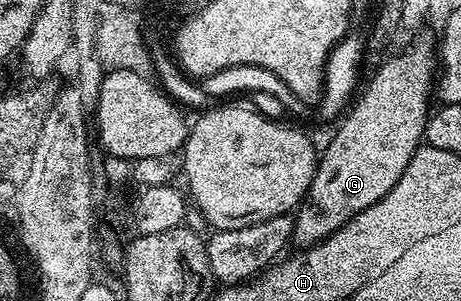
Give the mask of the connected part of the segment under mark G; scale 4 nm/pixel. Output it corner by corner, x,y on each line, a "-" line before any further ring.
413,42
402,54
389,58
373,74
365,95
348,107
347,113
340,119
341,127
332,131
330,144
319,154
317,171
309,186
309,193
301,201
293,219
292,245
297,248
308,248
322,242
327,236
336,234
339,228
347,224
357,213
371,208
403,176
411,156
417,151
419,143
424,139
425,126
429,123
431,105
429,94
435,90
435,46
429,42

